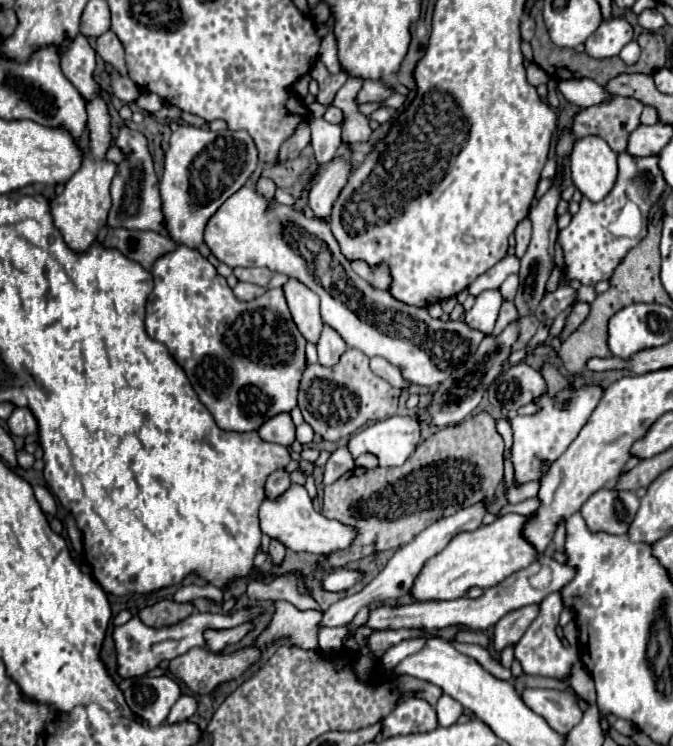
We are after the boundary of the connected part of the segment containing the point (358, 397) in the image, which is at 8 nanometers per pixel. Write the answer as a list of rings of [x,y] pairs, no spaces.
[[[348,348],[332,368],[324,368],[322,364],[306,366],[298,388],[298,408],[318,436],[336,442],[354,434],[368,420],[378,422],[396,416],[400,392],[400,388],[394,388],[370,370],[368,358],[360,350]]]

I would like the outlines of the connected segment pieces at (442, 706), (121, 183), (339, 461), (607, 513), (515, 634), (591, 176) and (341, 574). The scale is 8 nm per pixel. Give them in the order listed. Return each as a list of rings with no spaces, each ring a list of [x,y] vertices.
[[[442,694],[440,700],[436,702],[436,712],[440,726],[452,726],[464,714],[464,706],[454,698],[450,698],[448,694]]]
[[[122,128],[120,136],[116,138],[116,146],[122,150],[122,154],[126,156],[120,166],[118,172],[112,180],[112,208],[110,208],[110,216],[108,216],[108,226],[112,228],[130,228],[130,230],[154,230],[154,232],[162,232],[164,230],[164,212],[162,212],[162,200],[160,200],[160,186],[158,186],[158,178],[154,172],[154,162],[148,150],[148,140],[142,132],[130,130],[130,128]]]
[[[346,446],[336,448],[336,450],[330,454],[330,458],[328,458],[326,466],[324,466],[324,484],[336,482],[342,474],[350,472],[354,466],[356,466],[356,464],[354,464],[354,460],[352,460],[348,448],[346,448]]]
[[[610,488],[592,494],[580,510],[592,532],[600,530],[608,534],[626,534],[636,512],[638,496],[634,492],[616,492]]]
[[[524,606],[516,612],[508,612],[496,626],[494,626],[494,638],[492,638],[492,650],[500,654],[504,648],[514,646],[520,636],[526,632],[528,624],[538,616],[538,606]]]
[[[584,136],[574,142],[568,156],[572,182],[592,202],[602,200],[616,182],[616,152],[600,136]]]
[[[332,570],[328,576],[322,578],[322,588],[326,592],[340,592],[340,590],[348,590],[354,584],[358,584],[364,578],[364,572],[360,570]]]

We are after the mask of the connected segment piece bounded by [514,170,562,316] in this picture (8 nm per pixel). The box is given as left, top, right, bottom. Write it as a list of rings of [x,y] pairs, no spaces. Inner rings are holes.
[[[558,170],[558,180],[556,184],[540,198],[540,202],[536,204],[536,208],[530,208],[530,222],[532,222],[532,240],[530,240],[530,246],[526,250],[526,254],[522,256],[522,268],[518,272],[520,276],[520,286],[518,286],[518,292],[516,292],[516,298],[514,298],[514,304],[516,304],[516,310],[520,316],[528,316],[528,314],[534,314],[542,296],[546,294],[546,282],[548,282],[548,276],[550,272],[554,270],[554,240],[556,240],[556,204],[560,200],[560,190],[558,190],[558,182],[560,182],[560,176],[562,172]]]

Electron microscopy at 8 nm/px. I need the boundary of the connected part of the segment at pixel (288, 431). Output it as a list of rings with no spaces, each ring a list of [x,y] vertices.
[[[282,412],[280,416],[272,416],[272,420],[266,420],[260,428],[258,434],[266,442],[276,442],[282,446],[290,446],[294,442],[294,422],[290,414]]]

